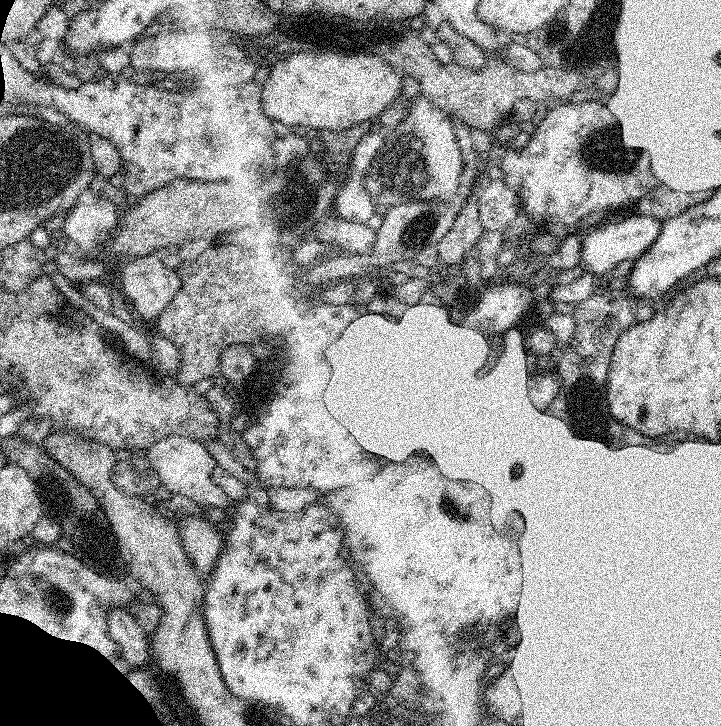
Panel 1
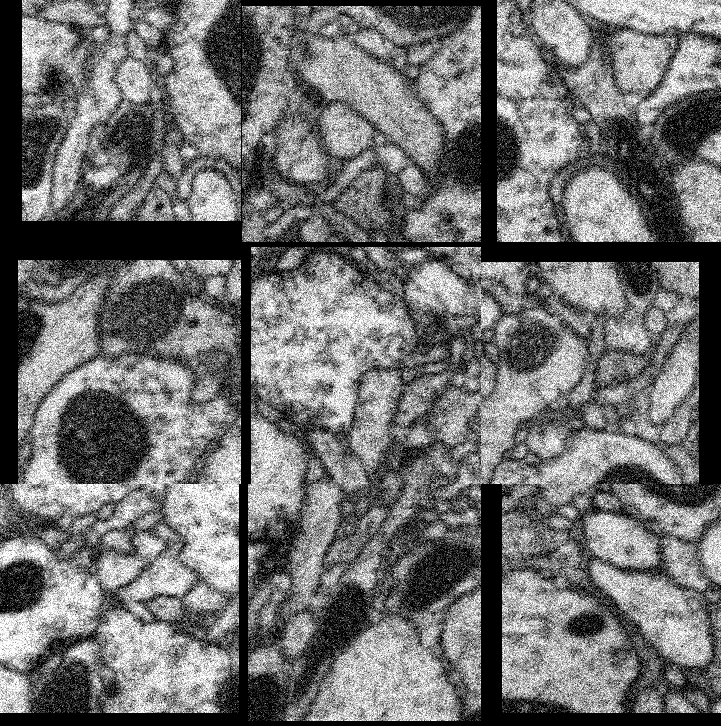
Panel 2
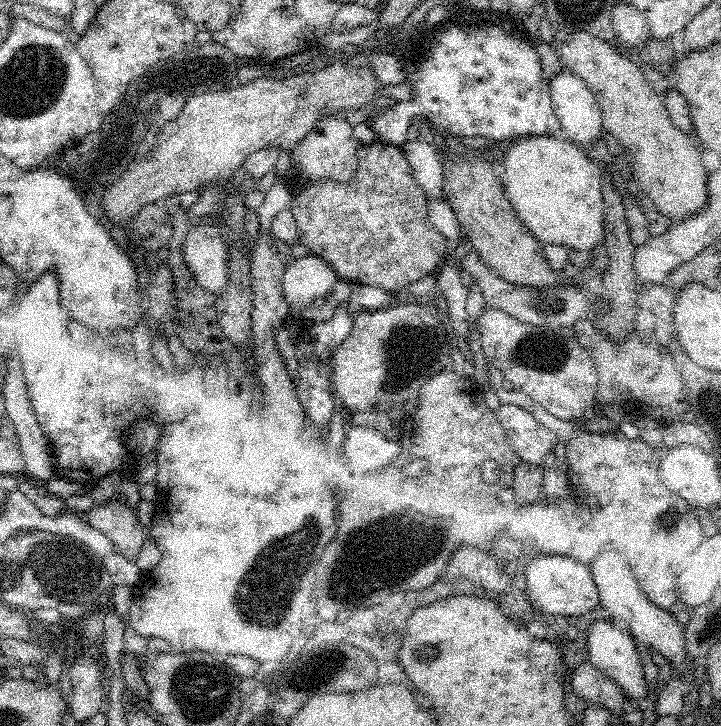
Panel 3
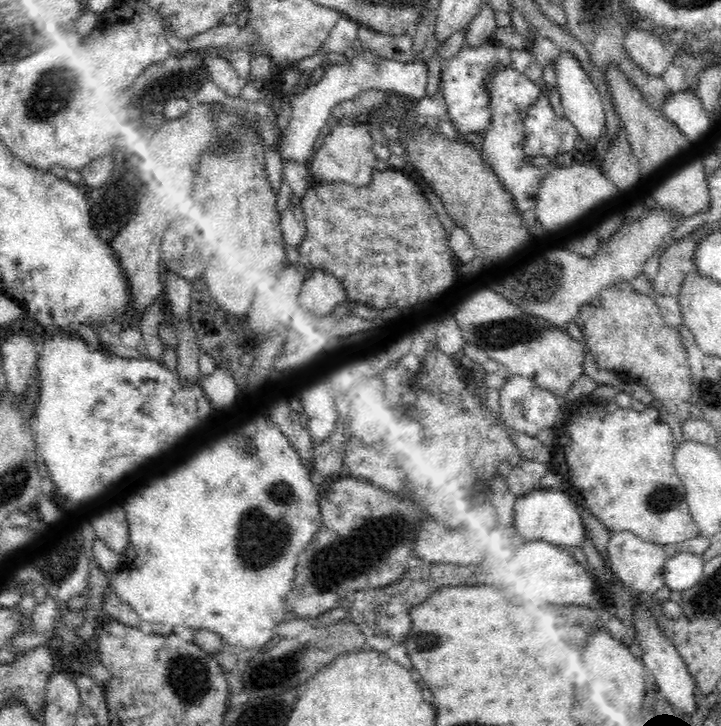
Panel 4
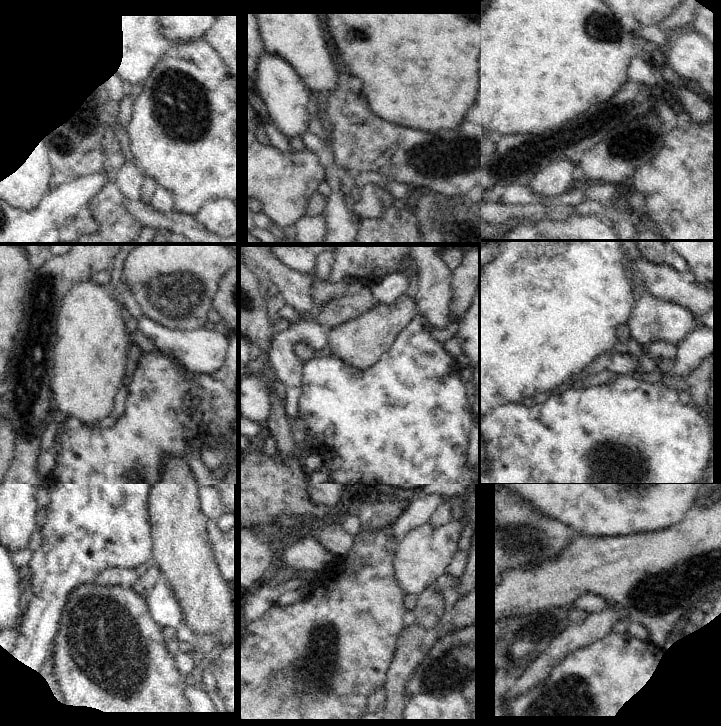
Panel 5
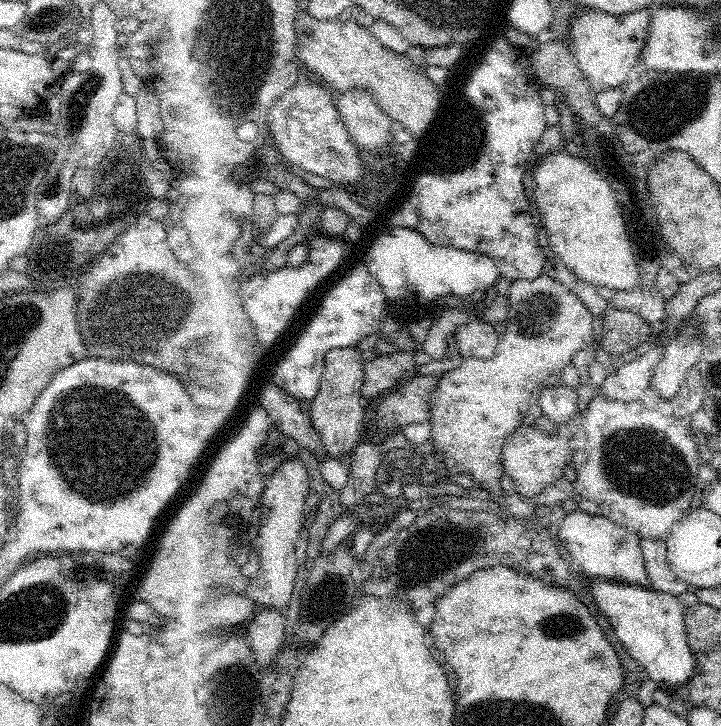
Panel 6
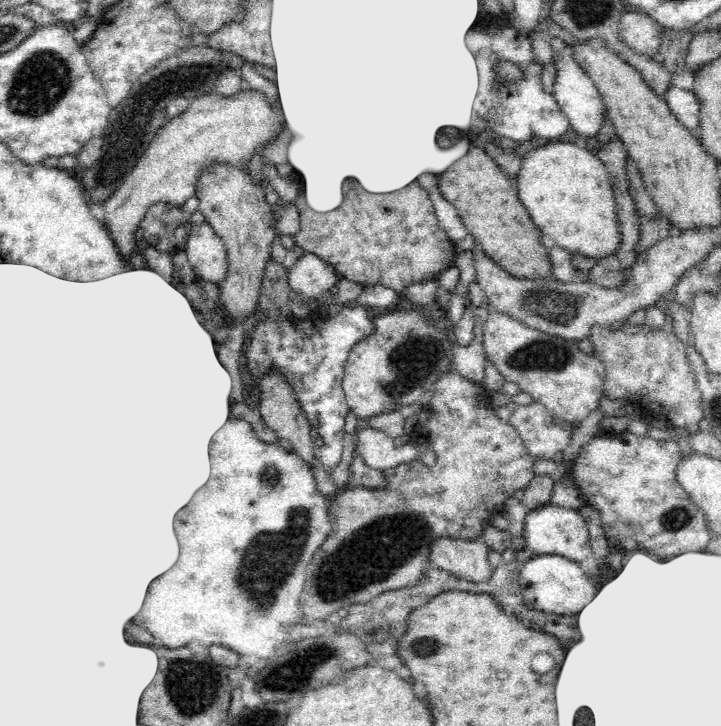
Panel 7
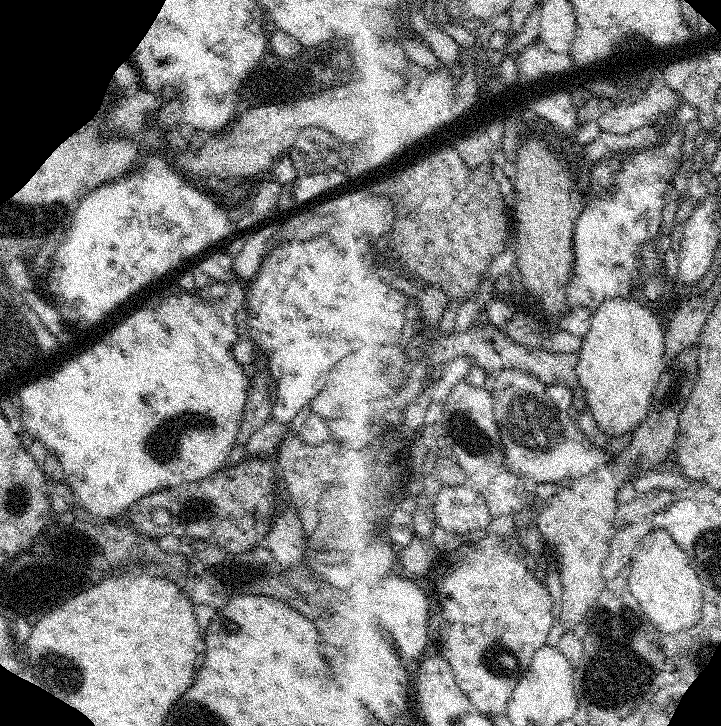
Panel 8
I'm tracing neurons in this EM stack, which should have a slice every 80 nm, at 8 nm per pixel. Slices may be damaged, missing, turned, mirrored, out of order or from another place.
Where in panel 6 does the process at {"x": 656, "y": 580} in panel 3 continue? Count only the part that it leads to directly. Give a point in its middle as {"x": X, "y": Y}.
{"x": 662, "y": 577}

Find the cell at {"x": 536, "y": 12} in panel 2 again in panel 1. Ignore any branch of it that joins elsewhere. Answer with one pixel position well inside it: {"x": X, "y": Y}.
{"x": 174, "y": 51}

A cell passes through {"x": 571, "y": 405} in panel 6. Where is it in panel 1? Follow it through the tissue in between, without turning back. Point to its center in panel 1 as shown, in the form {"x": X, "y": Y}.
{"x": 499, "y": 204}

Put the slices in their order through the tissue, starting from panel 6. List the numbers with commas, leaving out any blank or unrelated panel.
6, 2, 5, 1, 8, 4, 7, 3

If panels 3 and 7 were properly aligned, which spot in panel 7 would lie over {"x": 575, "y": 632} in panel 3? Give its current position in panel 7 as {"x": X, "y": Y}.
{"x": 566, "y": 629}

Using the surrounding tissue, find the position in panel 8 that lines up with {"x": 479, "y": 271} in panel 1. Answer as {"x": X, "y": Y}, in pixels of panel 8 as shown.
{"x": 411, "y": 480}

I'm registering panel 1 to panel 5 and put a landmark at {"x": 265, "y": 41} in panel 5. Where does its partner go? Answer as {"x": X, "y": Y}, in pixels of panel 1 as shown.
{"x": 678, "y": 212}

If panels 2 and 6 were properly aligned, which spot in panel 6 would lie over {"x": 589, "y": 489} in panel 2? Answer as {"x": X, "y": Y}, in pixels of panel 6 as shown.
{"x": 557, "y": 488}

